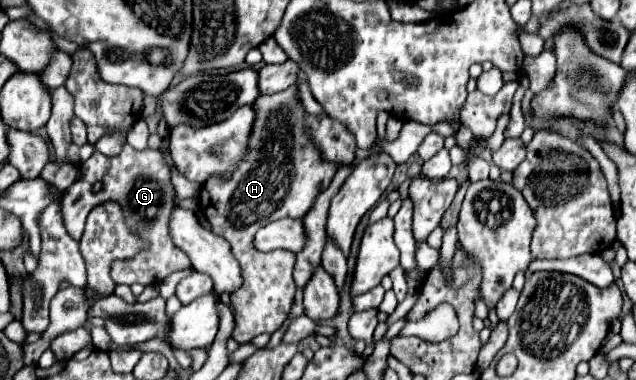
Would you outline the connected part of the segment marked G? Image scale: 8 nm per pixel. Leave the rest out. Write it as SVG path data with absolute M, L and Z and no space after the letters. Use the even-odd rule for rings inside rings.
M94 150L94 154L80 164L78 180L64 192L62 200L62 212L64 212L64 224L68 234L74 240L82 238L86 216L92 209L101 203L113 200L118 202L126 214L128 228L138 234L142 240L148 242L148 248L140 250L130 260L116 260L111 265L112 280L116 284L128 284L140 282L144 286L160 284L166 276L178 270L186 270L190 266L188 256L172 242L168 222L170 214L176 202L176 192L170 180L170 168L158 150L122 150L122 154L110 158ZM102 182L102 190L94 192L94 184Z

